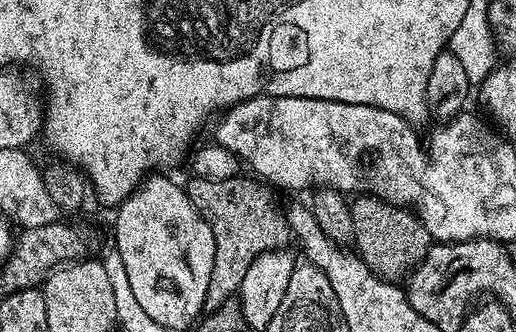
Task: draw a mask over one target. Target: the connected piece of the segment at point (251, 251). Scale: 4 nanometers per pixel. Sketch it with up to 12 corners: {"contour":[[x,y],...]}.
{"contour":[[256,178],[184,184],[211,225],[205,306],[240,292],[257,257],[286,246]]}

